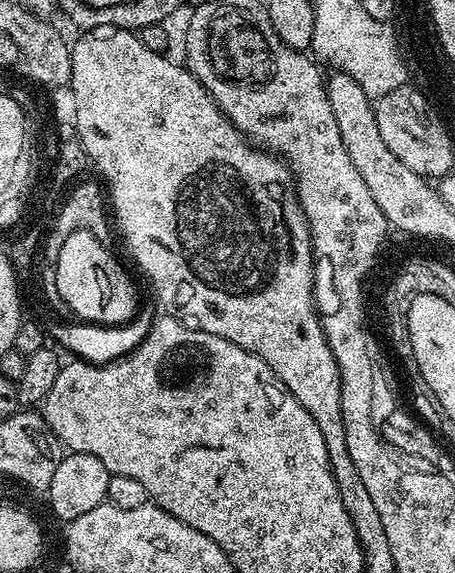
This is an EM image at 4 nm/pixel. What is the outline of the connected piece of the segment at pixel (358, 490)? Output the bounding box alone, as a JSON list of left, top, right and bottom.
[71,28,382,526]

